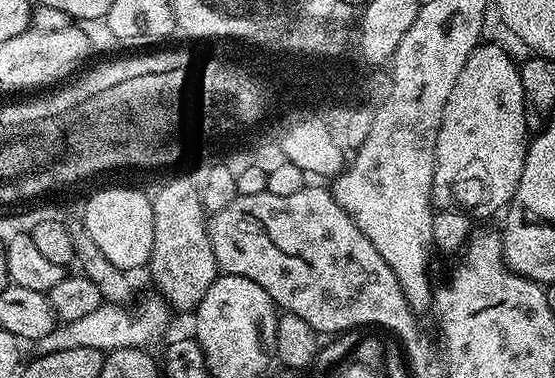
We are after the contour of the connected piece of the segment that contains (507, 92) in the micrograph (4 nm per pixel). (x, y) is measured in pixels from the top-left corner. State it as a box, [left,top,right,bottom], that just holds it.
[433,41,530,211]

